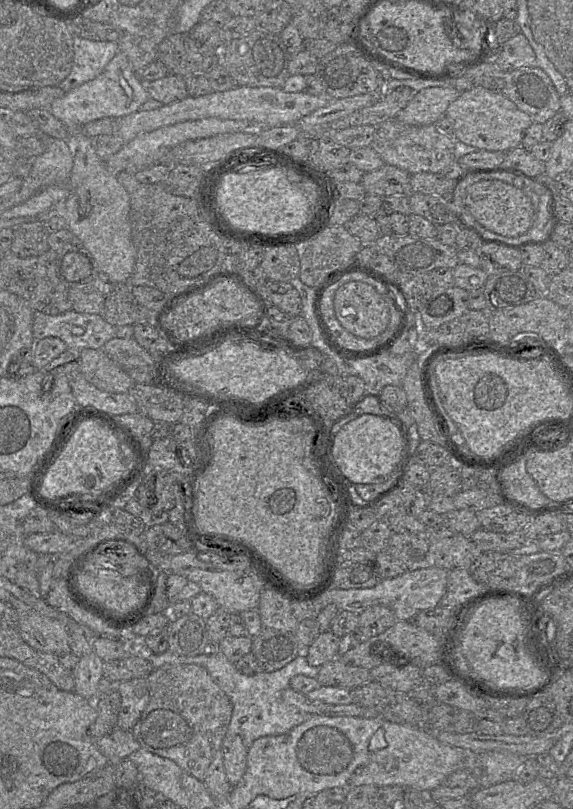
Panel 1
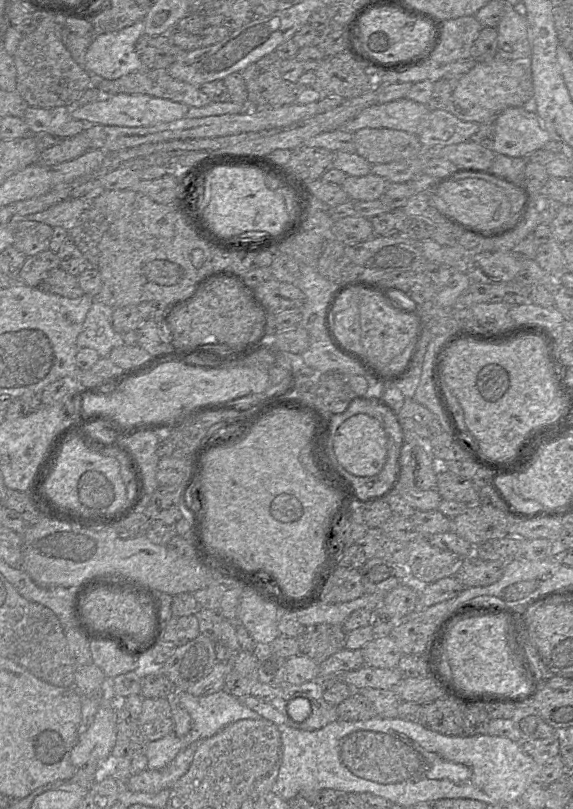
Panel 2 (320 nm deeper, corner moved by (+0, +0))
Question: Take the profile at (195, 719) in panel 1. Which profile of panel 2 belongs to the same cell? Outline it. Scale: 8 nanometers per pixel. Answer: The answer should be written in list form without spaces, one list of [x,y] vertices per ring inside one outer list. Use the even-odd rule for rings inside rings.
[[[144,698],[138,723],[149,742],[173,732],[172,712],[168,699]]]

